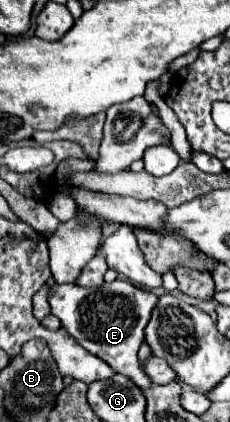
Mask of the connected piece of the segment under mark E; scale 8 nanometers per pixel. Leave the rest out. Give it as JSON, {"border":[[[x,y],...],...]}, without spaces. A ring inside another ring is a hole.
{"border":[[[112,281],[100,285],[100,289],[84,289],[80,285],[54,285],[48,293],[48,303],[52,307],[52,315],[60,319],[62,329],[66,329],[78,345],[82,345],[88,353],[106,361],[116,373],[130,377],[142,391],[150,387],[150,379],[140,369],[138,349],[144,341],[144,329],[150,321],[152,309],[156,307],[156,295],[144,291],[128,281]]]}

